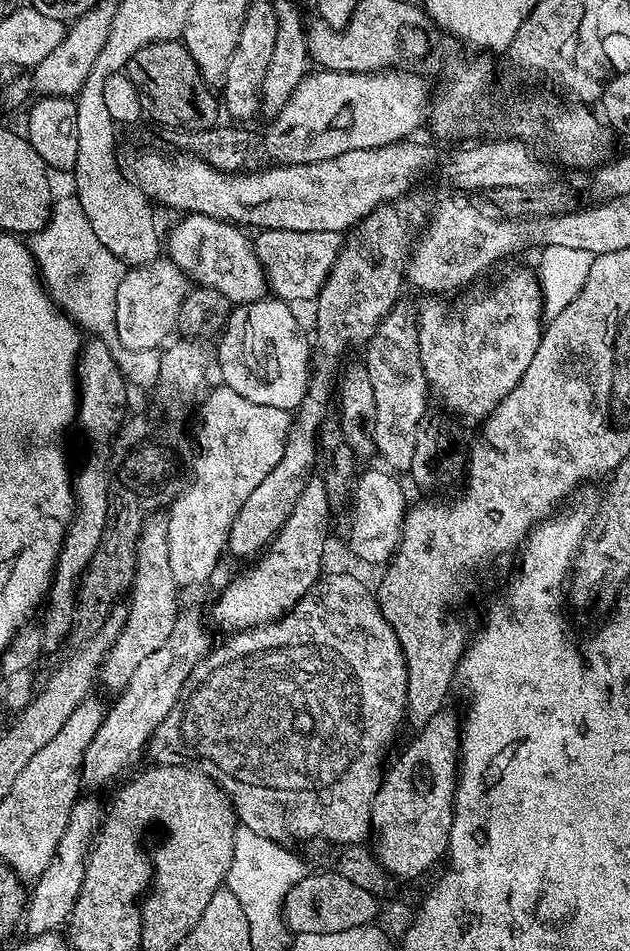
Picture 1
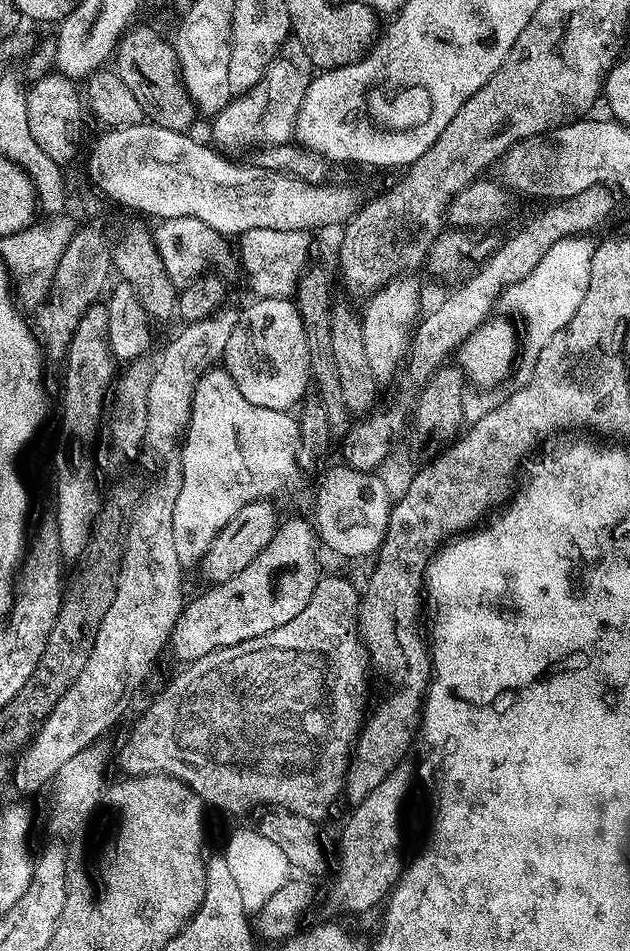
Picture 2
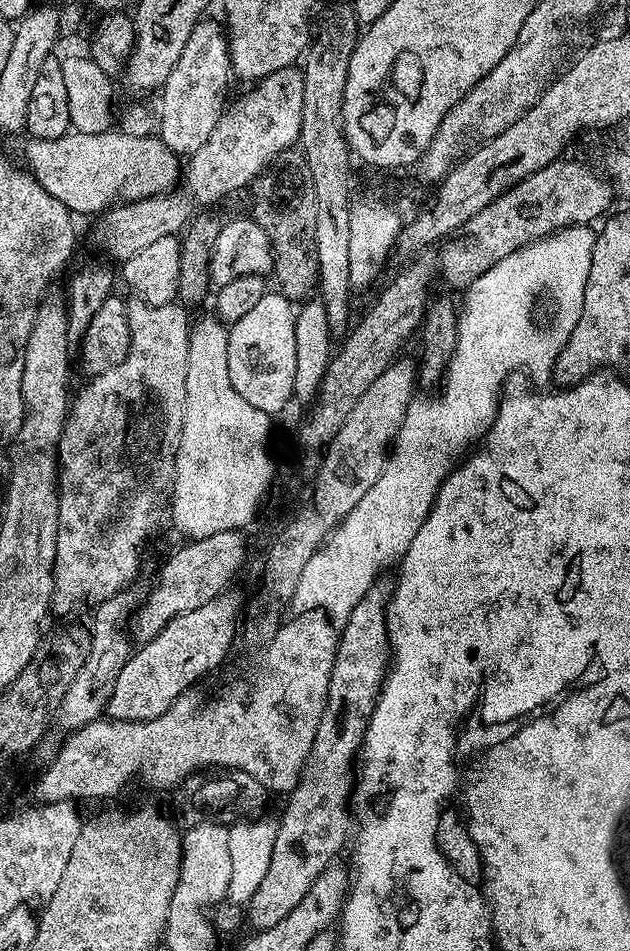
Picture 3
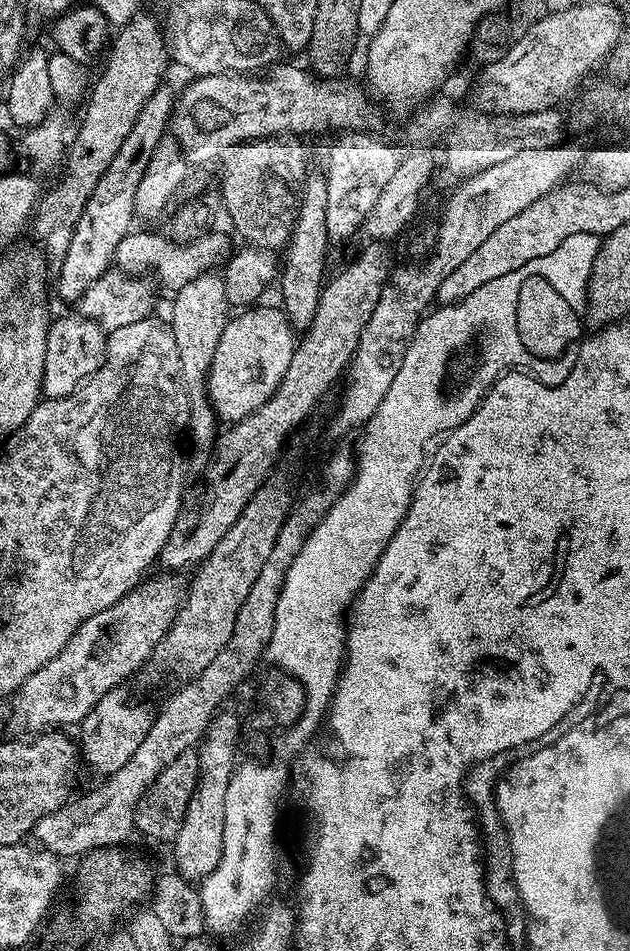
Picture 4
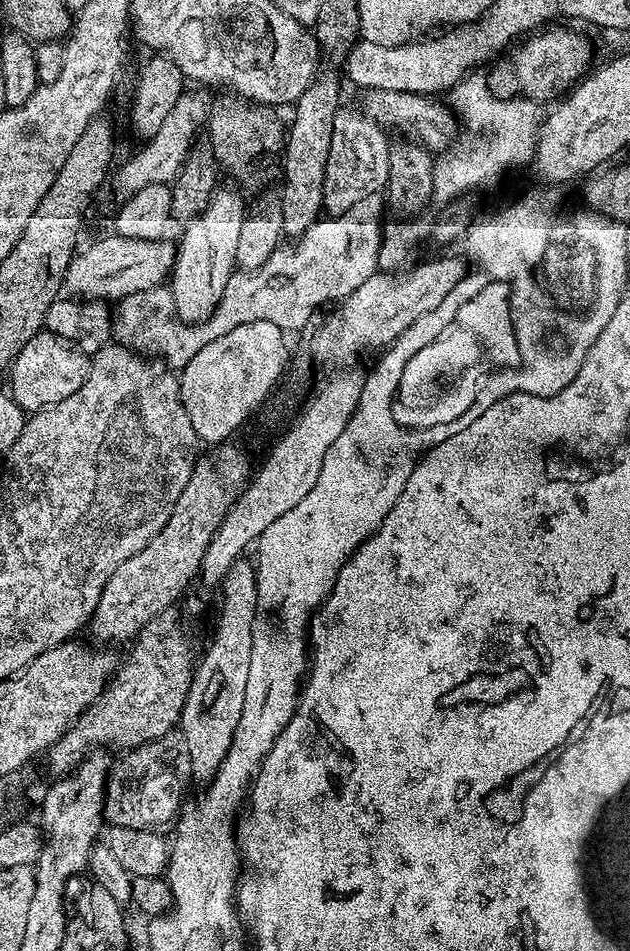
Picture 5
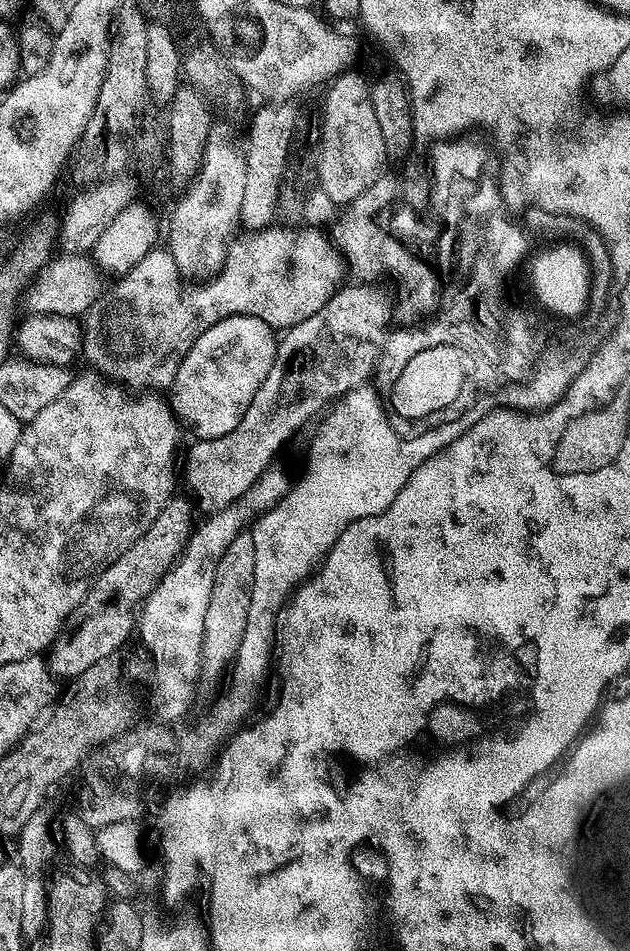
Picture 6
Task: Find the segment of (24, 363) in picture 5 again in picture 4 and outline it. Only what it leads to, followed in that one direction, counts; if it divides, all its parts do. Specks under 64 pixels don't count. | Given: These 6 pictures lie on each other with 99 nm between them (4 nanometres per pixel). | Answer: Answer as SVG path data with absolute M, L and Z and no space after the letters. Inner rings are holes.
M79 314L64 316L61 320L53 319L48 325L46 338L46 358L44 359L44 383L42 392L49 400L61 400L76 391L77 387L89 380L104 364L108 356L108 333L95 320L86 320Z

